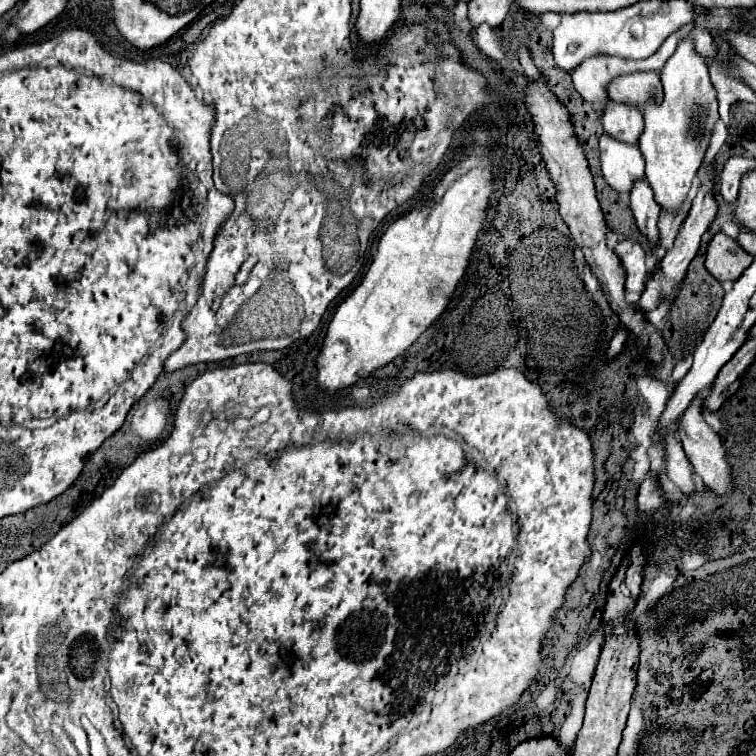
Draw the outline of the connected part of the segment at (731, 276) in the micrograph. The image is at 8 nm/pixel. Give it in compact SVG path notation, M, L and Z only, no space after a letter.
M716 233L706 253L706 269L720 281L736 281L754 257L748 255L732 237L726 233Z

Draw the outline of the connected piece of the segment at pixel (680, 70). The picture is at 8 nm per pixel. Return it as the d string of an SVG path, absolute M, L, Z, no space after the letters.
M692 39L680 41L676 53L660 71L664 99L662 103L644 105L644 133L640 135L640 151L646 161L646 181L654 191L656 203L664 211L682 211L692 179L702 165L710 143L710 133L718 121L716 91L708 77L708 67L700 55L694 53Z

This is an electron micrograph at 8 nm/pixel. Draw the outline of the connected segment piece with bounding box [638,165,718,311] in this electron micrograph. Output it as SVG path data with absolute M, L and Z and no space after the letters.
M706 165L704 169L700 169L698 177L700 177L700 189L698 189L698 193L696 193L696 197L694 197L694 201L692 201L692 209L690 209L688 217L684 219L684 223L682 223L682 227L680 227L680 233L678 233L678 237L676 237L676 241L674 241L674 247L668 249L668 253L664 255L664 259L660 259L656 271L652 273L650 281L646 283L646 291L642 293L642 299L640 299L640 303L638 303L638 307L640 307L642 311L650 311L650 309L658 307L660 303L666 301L666 297L672 295L674 287L684 279L690 261L696 257L696 251L700 249L702 235L706 233L706 229L710 227L710 223L712 223L714 217L716 217L718 203L716 203L716 199L714 199L714 185L716 185L716 183L714 183L714 167L712 167L712 165Z

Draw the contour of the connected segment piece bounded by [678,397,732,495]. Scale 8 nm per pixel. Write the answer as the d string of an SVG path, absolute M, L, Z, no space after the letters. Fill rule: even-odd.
M694 397L692 403L688 405L686 413L682 413L680 421L678 421L678 437L682 441L682 447L686 451L686 457L690 459L690 463L694 465L696 473L704 479L704 483L718 495L726 495L732 491L732 477L730 477L730 467L726 463L726 455L720 443L720 437L716 435L716 431L704 421L702 417L704 411L704 401L700 397Z

